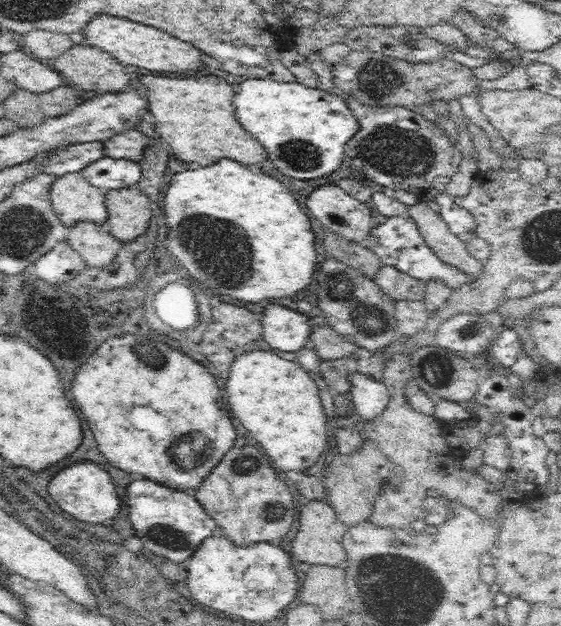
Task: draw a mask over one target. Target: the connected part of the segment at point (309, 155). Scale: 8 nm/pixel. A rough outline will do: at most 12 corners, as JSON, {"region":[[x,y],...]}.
{"region":[[244,77],[236,121],[294,179],[334,171],[357,128],[340,98]]}

